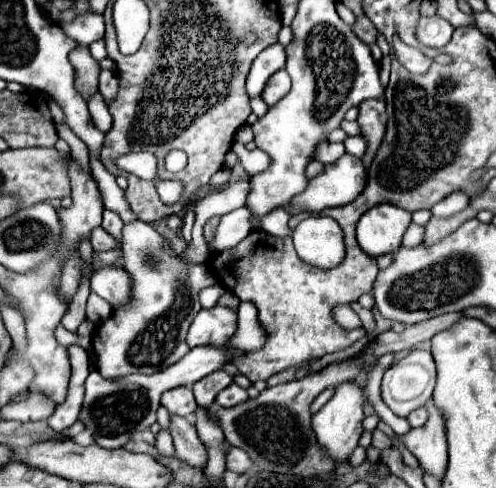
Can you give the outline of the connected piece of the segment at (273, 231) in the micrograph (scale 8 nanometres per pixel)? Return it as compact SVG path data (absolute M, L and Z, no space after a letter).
M277 207L273 213L269 213L269 217L263 217L261 229L267 231L269 235L285 237L285 235L291 235L291 229L289 229L287 221L289 221L289 213L285 213L285 209Z

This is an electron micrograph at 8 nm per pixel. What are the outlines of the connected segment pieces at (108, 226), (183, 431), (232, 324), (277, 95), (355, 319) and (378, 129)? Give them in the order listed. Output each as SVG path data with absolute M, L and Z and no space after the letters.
M103 211L103 225L101 225L109 235L113 235L115 239L121 237L121 227L123 227L123 221L117 213L113 211Z
M171 415L169 433L173 437L175 455L179 459L187 461L193 467L201 467L207 463L207 449L205 449L203 441L197 437L195 425L191 421L187 421L185 417L179 417L179 415Z
M215 305L211 309L201 309L187 333L187 345L223 347L233 337L235 331L237 331L237 311L233 311L231 307Z
M281 69L281 71L277 71L277 73L271 75L271 79L267 81L261 97L263 97L263 101L265 101L267 105L275 105L281 97L285 97L285 93L287 93L289 89L291 89L291 79L289 79L287 71Z
M349 304L338 305L333 309L333 317L337 324L345 329L355 329L361 325L358 315L353 313Z
M367 99L359 105L359 117L357 123L361 127L361 135L367 141L367 151L361 157L365 169L371 167L377 149L381 147L381 141L385 137L387 127L387 113L385 113L385 101L383 99Z

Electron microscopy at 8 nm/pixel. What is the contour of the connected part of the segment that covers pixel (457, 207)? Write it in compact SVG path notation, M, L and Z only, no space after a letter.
M451 193L449 197L445 197L445 201L439 201L431 213L433 217L451 217L463 209L467 209L469 205L469 197L465 193Z

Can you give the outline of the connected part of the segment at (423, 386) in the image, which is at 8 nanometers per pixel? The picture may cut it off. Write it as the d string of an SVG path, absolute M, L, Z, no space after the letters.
M411 351L407 357L403 357L401 361L393 363L393 365L385 371L383 383L381 383L381 397L383 397L385 405L387 405L395 415L407 417L413 409L425 405L427 399L431 399L435 381L437 381L437 371L435 371L433 355L431 355L429 351Z

